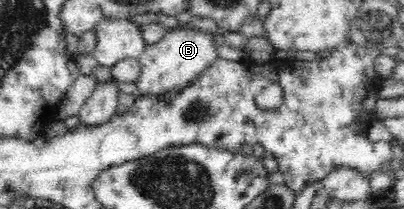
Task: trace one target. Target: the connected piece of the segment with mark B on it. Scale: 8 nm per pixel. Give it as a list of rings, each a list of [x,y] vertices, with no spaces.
[[[180,24],[168,30],[156,44],[146,45],[139,56],[140,76],[136,80],[138,97],[164,97],[177,89],[184,89],[199,78],[217,59],[214,35]]]

